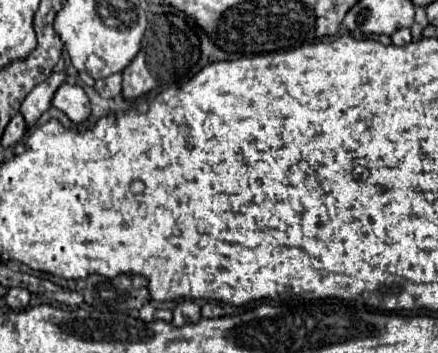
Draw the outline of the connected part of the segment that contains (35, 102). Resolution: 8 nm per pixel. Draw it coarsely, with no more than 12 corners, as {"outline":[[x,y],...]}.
{"outline":[[52,73],[24,99],[28,127],[52,105],[66,73]]}

